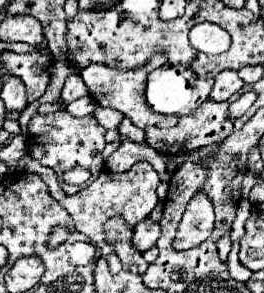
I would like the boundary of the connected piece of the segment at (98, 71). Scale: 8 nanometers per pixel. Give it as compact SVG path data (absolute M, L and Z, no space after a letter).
M89 65L87 69L83 69L81 77L85 81L85 85L89 87L91 97L101 105L101 107L111 107L121 111L133 125L145 129L149 126L157 126L159 128L169 128L177 125L179 117L177 115L159 115L153 113L153 109L149 109L147 101L145 101L145 81L147 81L147 67L137 69L137 71L117 71L117 69L109 69L105 65Z

